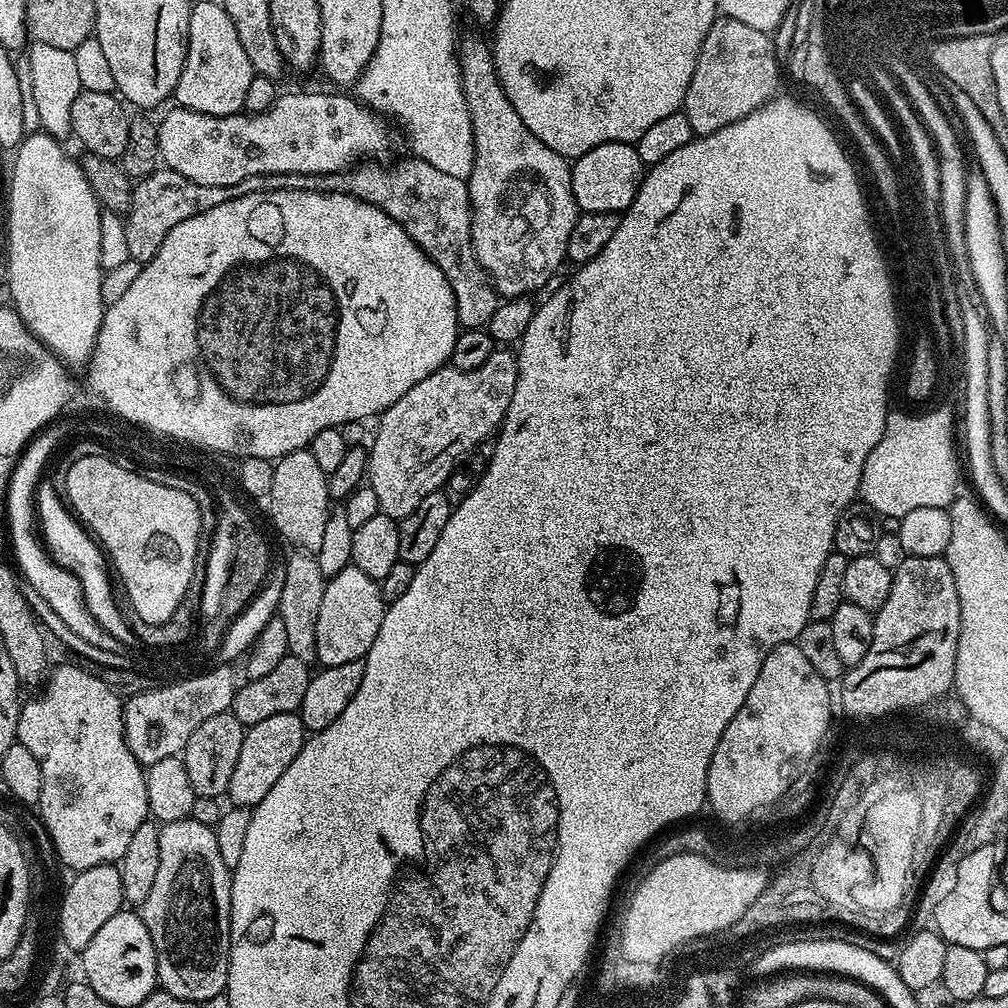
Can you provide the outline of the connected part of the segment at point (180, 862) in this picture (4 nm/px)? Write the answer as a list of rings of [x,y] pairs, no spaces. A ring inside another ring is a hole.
[[[191,818],[160,824],[158,847],[158,875],[150,889],[150,898],[146,898],[142,906],[146,930],[150,930],[156,951],[156,979],[159,987],[174,994],[174,998],[197,1002],[212,1000],[228,986],[228,951],[232,945],[232,873],[226,862],[222,862],[214,829]]]

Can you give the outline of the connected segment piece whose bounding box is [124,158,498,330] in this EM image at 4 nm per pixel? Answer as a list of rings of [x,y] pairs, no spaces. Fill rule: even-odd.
[[[407,158],[387,168],[384,162],[361,162],[346,172],[330,172],[323,176],[251,176],[234,186],[198,186],[190,178],[171,172],[166,167],[157,167],[149,176],[135,181],[132,190],[132,207],[124,220],[126,250],[129,260],[137,260],[143,266],[158,254],[158,246],[186,218],[202,214],[222,202],[259,192],[269,188],[306,188],[325,192],[344,192],[347,196],[358,196],[367,204],[378,206],[394,222],[398,222],[410,234],[410,238],[446,274],[450,290],[454,290],[456,313],[461,329],[484,328],[494,318],[498,307],[498,293],[488,277],[488,271],[480,265],[472,245],[472,207],[468,193],[468,181],[454,178],[430,166],[430,162]]]

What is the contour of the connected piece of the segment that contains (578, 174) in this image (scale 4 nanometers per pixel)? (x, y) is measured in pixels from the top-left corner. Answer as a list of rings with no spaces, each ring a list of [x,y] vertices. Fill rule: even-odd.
[[[603,144],[594,146],[586,154],[575,157],[572,169],[572,193],[576,199],[576,207],[580,212],[615,212],[622,214],[634,202],[640,189],[641,179],[646,165],[640,161],[635,147],[630,144]]]

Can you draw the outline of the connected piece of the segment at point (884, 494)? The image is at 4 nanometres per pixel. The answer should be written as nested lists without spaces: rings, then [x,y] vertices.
[[[948,406],[936,408],[933,412],[924,412],[921,416],[907,416],[904,412],[889,411],[882,438],[878,438],[878,446],[870,450],[866,466],[862,466],[858,496],[861,501],[864,499],[869,504],[867,507],[873,513],[881,512],[884,516],[899,518],[910,514],[910,510],[920,509],[921,506],[948,508],[956,499],[956,479],[959,478],[960,472],[956,469],[958,448],[957,445],[956,448],[952,445],[952,415],[953,409]]]

